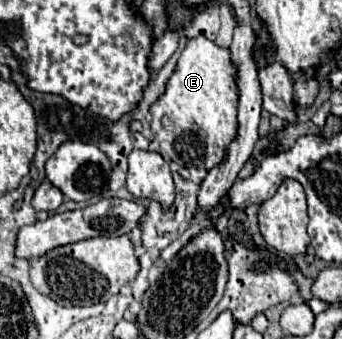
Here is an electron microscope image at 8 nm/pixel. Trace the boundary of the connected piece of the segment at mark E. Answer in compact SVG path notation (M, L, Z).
M195 37L183 49L173 75L169 77L163 95L149 109L149 125L153 139L161 145L161 155L171 159L179 167L195 167L211 171L215 165L223 163L229 143L237 137L237 67L231 61L231 51L217 47L207 37Z

